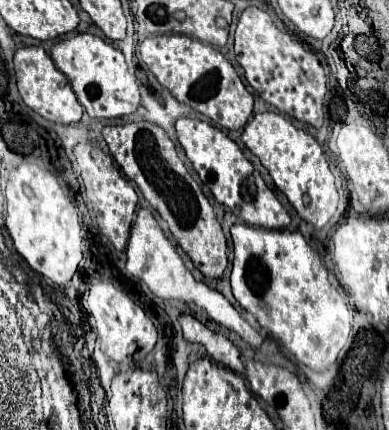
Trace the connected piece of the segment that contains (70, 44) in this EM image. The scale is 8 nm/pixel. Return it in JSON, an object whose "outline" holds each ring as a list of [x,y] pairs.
{"outline":[[[71,35],[61,39],[51,49],[51,59],[69,79],[79,103],[95,119],[115,119],[123,115],[131,115],[141,105],[139,81],[131,75],[125,57],[119,49],[111,47],[97,35]]]}

